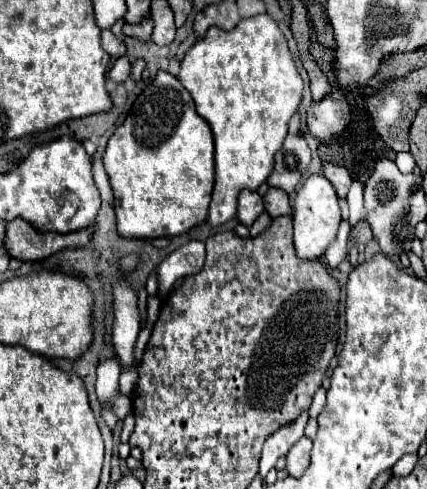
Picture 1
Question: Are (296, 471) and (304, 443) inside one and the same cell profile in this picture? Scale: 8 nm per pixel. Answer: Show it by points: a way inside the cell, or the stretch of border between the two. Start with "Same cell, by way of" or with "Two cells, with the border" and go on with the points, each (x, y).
Same cell, by way of (296, 457)

